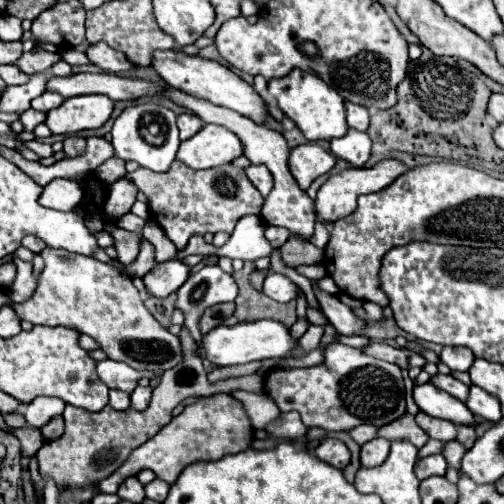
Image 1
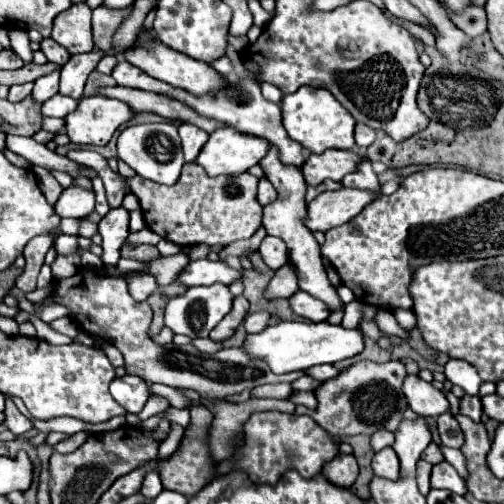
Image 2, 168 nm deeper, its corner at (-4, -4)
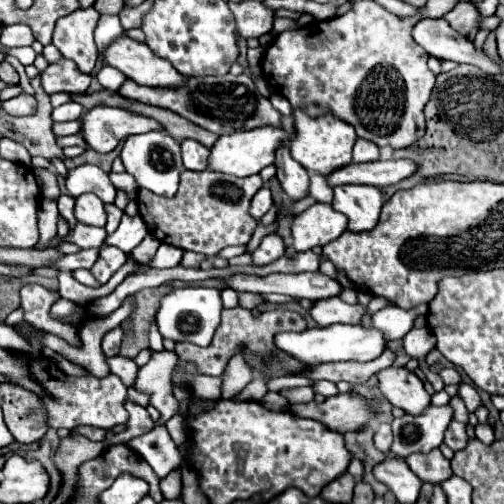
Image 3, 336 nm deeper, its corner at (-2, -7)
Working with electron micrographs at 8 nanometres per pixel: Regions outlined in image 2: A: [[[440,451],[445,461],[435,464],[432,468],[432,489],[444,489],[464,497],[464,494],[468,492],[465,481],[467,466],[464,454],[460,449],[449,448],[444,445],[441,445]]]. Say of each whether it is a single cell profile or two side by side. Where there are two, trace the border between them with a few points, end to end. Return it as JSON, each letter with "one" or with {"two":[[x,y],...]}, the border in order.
{"A":{"two":[[444,461],[447,461],[464,479]]}}

